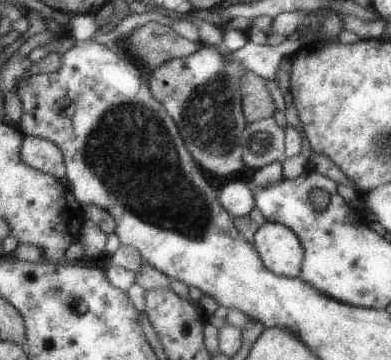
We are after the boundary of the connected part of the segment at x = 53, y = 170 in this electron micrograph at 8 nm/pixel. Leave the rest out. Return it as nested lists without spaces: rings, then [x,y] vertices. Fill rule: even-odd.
[[[23,136],[20,148],[22,161],[32,169],[62,178],[65,175],[63,155],[51,141],[32,136]]]

